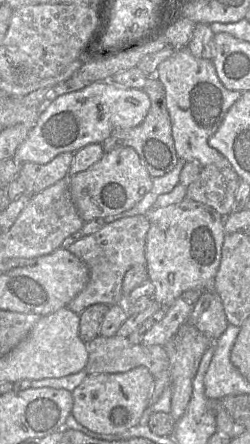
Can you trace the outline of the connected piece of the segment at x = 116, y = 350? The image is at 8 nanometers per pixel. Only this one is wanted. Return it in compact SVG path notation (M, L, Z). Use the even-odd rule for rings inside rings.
M98 335L86 343L88 374L111 374L145 366L152 376L169 369L168 355L161 345L132 344L127 337Z

